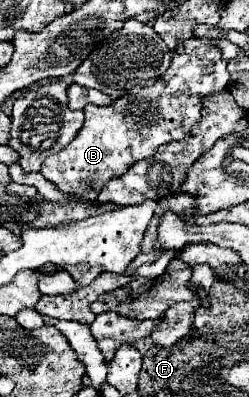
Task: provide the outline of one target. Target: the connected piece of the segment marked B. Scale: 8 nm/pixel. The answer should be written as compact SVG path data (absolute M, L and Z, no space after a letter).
M191 37L183 43L181 51L177 55L173 55L171 67L161 77L161 81L157 81L153 87L145 87L137 95L125 95L107 107L87 105L83 109L85 111L83 129L63 151L47 157L47 161L41 167L41 173L47 181L57 185L59 191L77 195L85 201L97 201L99 191L103 189L103 185L109 179L121 177L137 161L153 157L153 153L157 151L159 145L165 145L165 143L171 143L177 139L185 139L189 129L201 119L201 99L213 91L223 91L227 87L227 83L229 83L227 61L221 59L221 49L217 49L217 45L213 45L213 41Z

